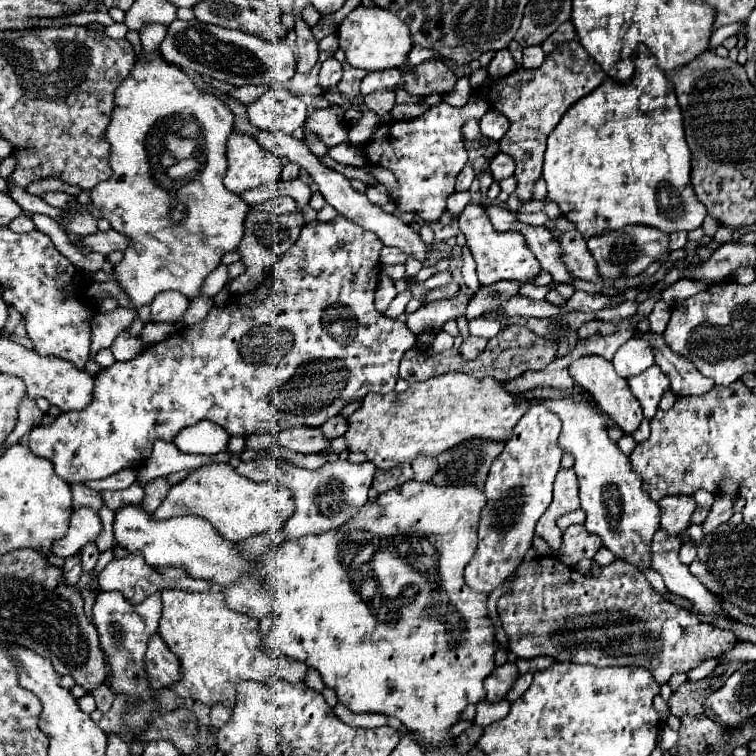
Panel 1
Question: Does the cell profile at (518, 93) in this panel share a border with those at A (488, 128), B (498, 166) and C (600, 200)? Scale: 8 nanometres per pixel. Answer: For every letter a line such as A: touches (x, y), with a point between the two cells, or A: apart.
A: touches (505, 118)
B: touches (510, 159)
C: touches (559, 121)

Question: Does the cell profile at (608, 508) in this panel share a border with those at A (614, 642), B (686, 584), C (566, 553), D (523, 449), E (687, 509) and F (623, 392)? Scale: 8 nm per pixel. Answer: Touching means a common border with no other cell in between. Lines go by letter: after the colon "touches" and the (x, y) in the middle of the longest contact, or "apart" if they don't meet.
A: touches (628, 562)
B: touches (649, 547)
C: touches (593, 534)
D: touches (557, 416)
E: touches (659, 514)
F: touches (597, 406)

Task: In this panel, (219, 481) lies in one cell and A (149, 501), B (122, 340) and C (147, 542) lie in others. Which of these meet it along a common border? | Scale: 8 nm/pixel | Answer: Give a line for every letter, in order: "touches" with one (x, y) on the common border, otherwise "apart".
A: touches (162, 500)
B: apart
C: touches (196, 516)

